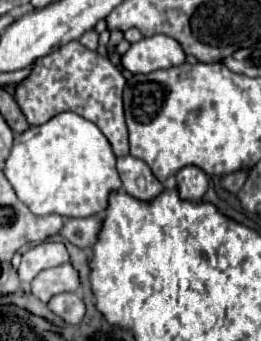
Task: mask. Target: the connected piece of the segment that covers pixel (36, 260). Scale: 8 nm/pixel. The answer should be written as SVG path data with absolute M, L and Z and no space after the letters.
M52 241L40 243L22 255L22 263L18 267L20 281L28 285L40 271L62 263L68 263L68 251L64 243L52 243Z

